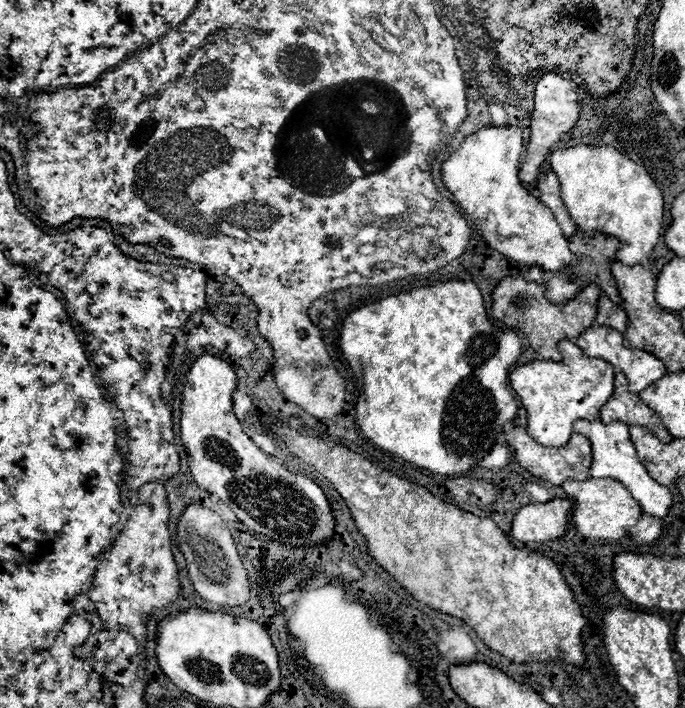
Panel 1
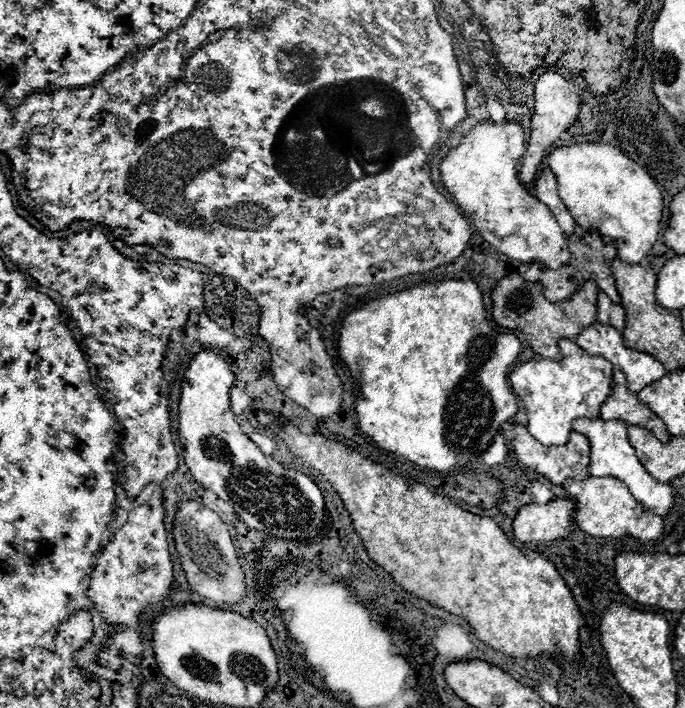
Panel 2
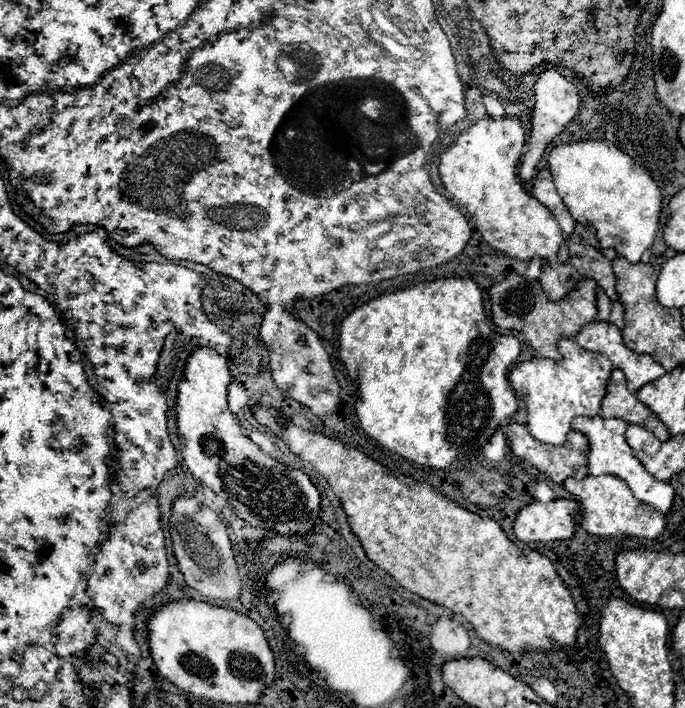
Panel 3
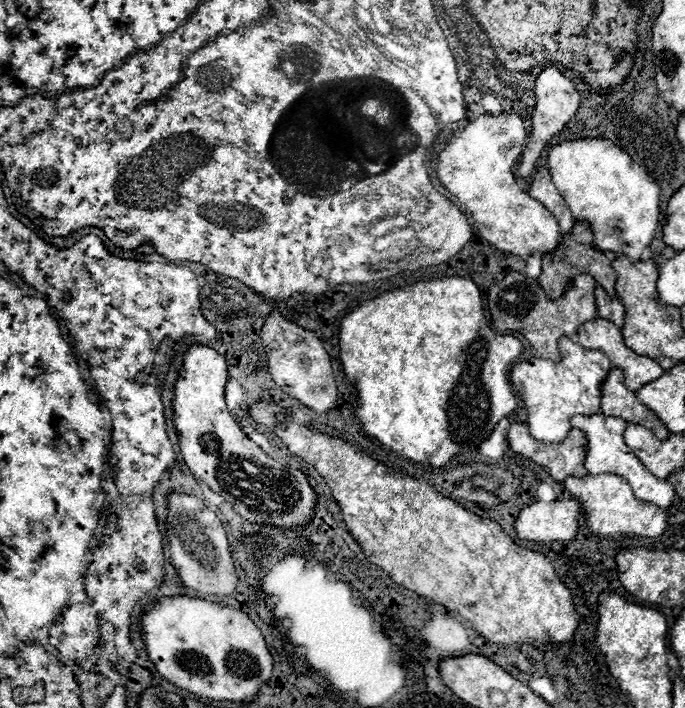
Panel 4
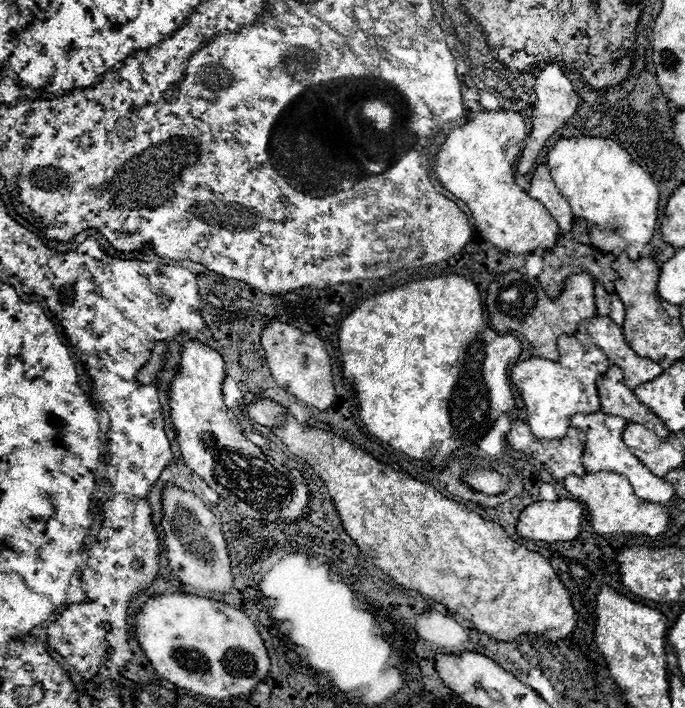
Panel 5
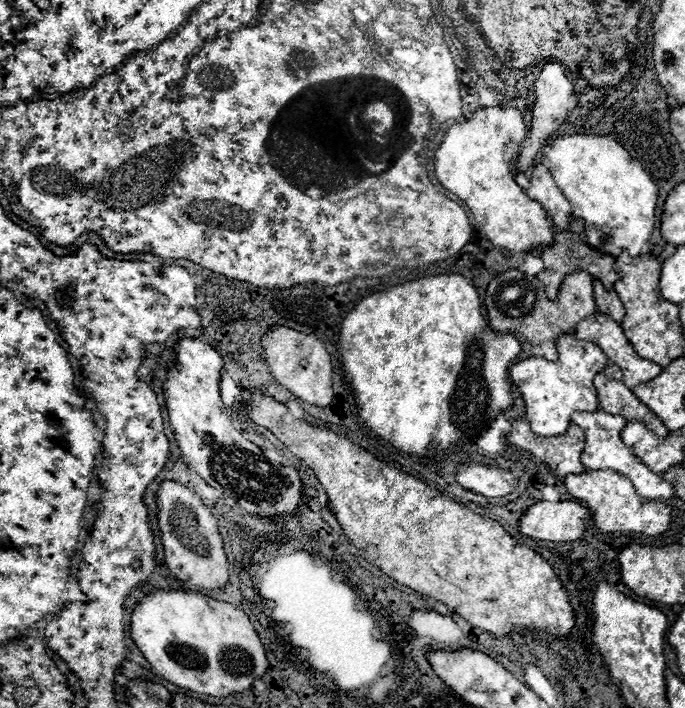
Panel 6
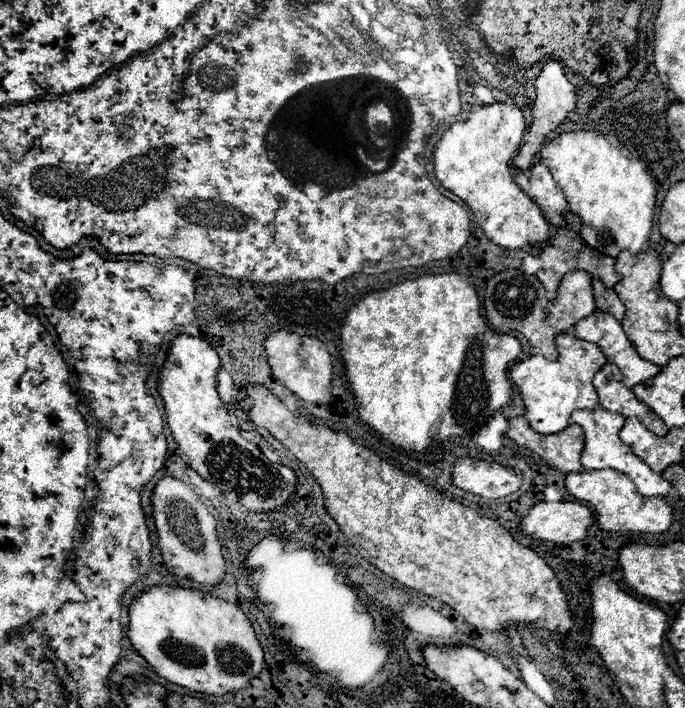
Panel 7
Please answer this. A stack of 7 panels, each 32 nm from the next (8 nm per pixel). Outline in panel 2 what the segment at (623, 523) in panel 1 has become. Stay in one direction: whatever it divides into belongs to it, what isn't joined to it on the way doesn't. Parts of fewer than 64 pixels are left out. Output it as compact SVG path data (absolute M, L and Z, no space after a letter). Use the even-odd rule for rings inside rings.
M602 476L588 480L564 480L562 488L572 496L576 502L576 526L594 538L620 538L620 536L634 536L642 540L654 540L664 532L664 520L662 516L648 512L644 506L638 504L638 500L630 494L624 482Z

